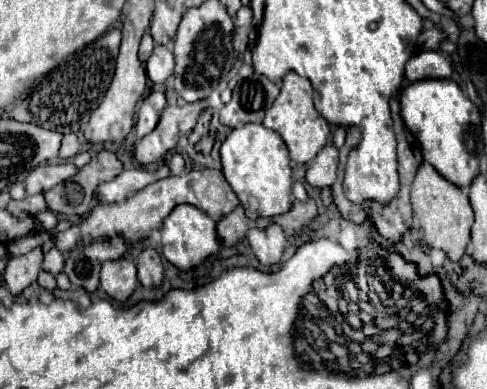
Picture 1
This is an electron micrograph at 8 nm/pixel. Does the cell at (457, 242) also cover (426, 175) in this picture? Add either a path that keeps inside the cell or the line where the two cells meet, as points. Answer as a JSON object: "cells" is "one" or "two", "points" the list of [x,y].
{"cells":"one","points":[[440,196]]}

